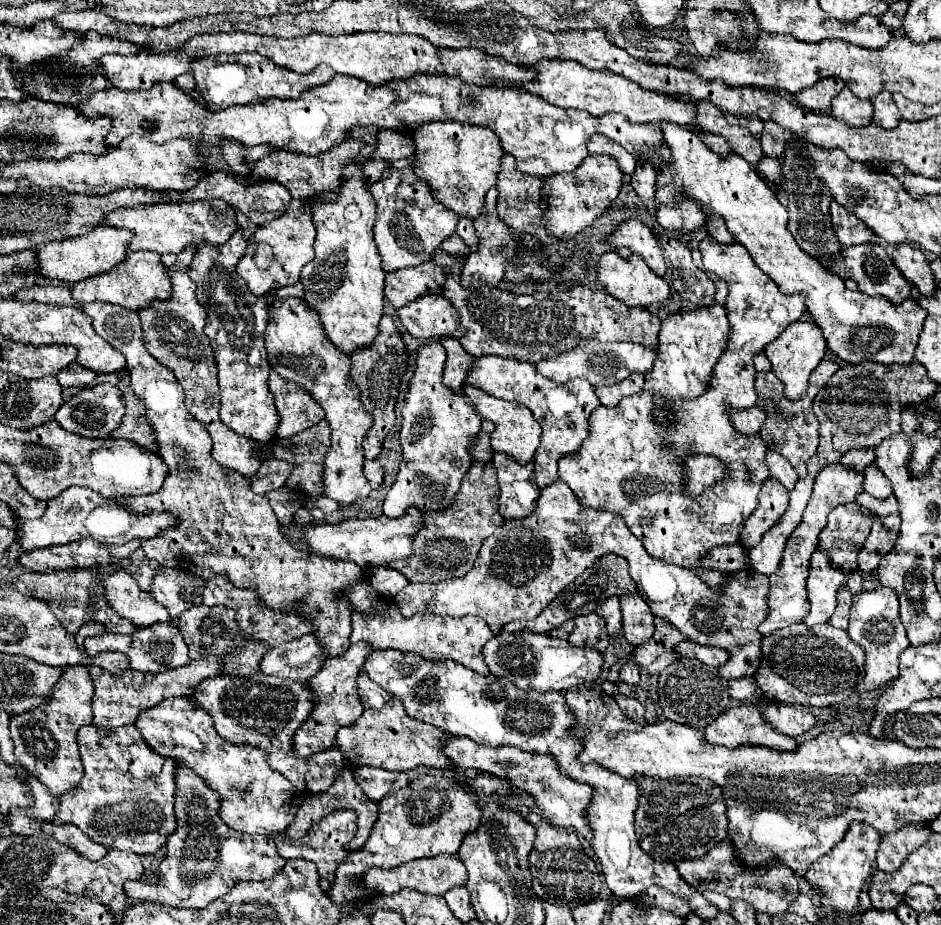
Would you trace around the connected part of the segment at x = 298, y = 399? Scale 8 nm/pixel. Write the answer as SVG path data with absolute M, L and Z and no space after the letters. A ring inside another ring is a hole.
M274 370L270 372L270 392L276 398L276 410L280 416L280 424L276 428L275 437L290 438L296 432L302 432L324 418L324 410L316 404L304 388L298 384L282 380Z

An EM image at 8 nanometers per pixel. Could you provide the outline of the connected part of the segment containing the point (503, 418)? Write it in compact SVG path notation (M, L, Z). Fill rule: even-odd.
M464 386L462 392L482 418L494 422L496 430L490 436L490 444L492 444L494 452L504 452L510 458L514 458L518 464L526 464L534 458L534 452L540 442L540 426L528 408L524 408L522 404L516 404L516 402L506 402L506 400L494 398L476 386Z

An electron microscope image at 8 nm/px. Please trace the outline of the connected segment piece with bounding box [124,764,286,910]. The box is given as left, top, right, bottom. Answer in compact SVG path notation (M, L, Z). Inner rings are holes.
M176 764L176 820L178 830L166 842L166 858L154 884L140 884L128 880L124 884L126 896L140 902L158 902L174 908L206 908L216 898L230 892L240 880L266 880L276 876L286 860L278 856L274 838L248 836L228 828L218 816L218 796L200 776Z

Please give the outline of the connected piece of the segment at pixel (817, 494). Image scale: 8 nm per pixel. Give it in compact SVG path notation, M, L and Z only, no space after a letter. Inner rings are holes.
M836 462L836 464L828 464L824 466L818 476L814 478L814 490L810 496L810 502L806 506L806 512L802 516L802 522L798 524L798 528L790 534L786 548L782 552L782 562L776 568L776 572L770 576L770 590L768 590L768 616L766 620L760 624L760 634L762 636L770 636L774 630L780 628L788 628L800 620L804 620L804 616L810 612L810 604L806 598L806 578L808 578L808 566L810 566L810 556L816 550L818 544L818 534L820 530L826 526L826 516L842 504L850 504L856 500L858 494L864 492L864 474L846 468L844 464Z

